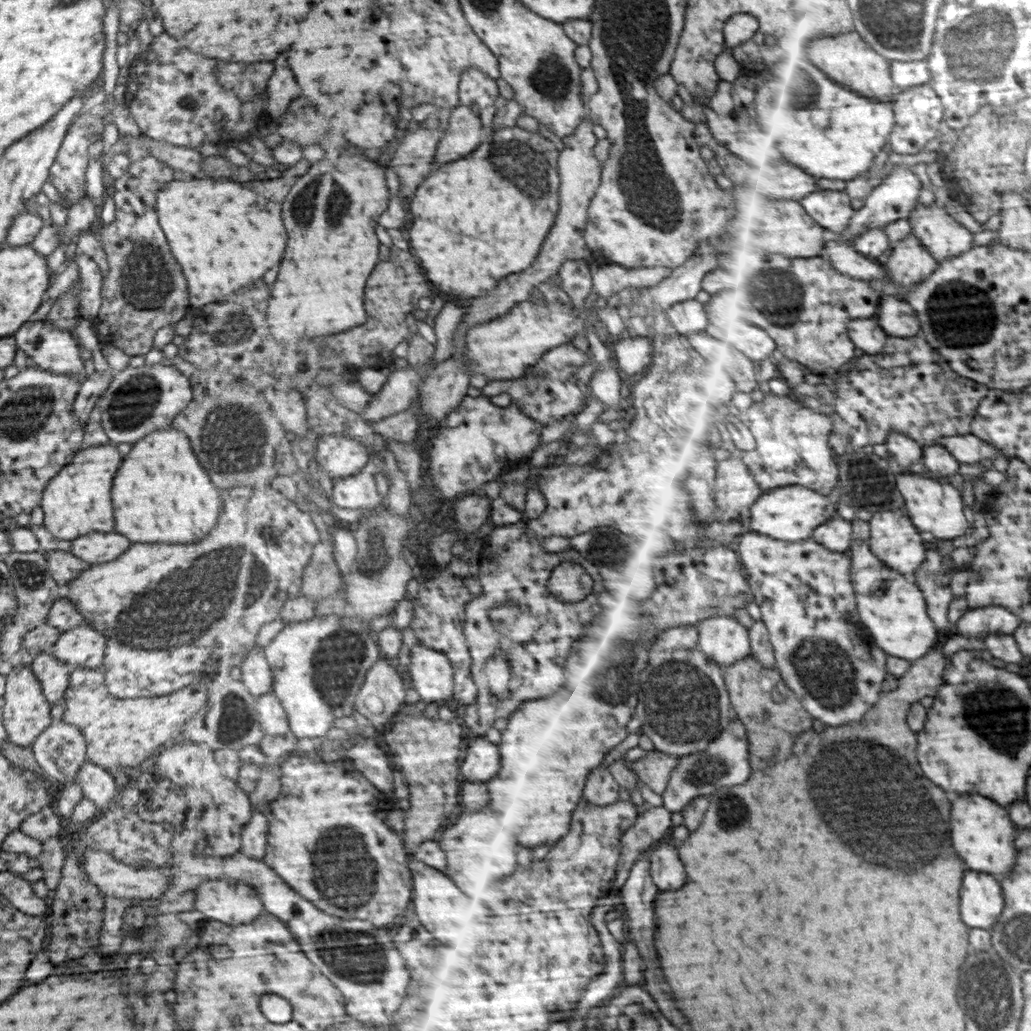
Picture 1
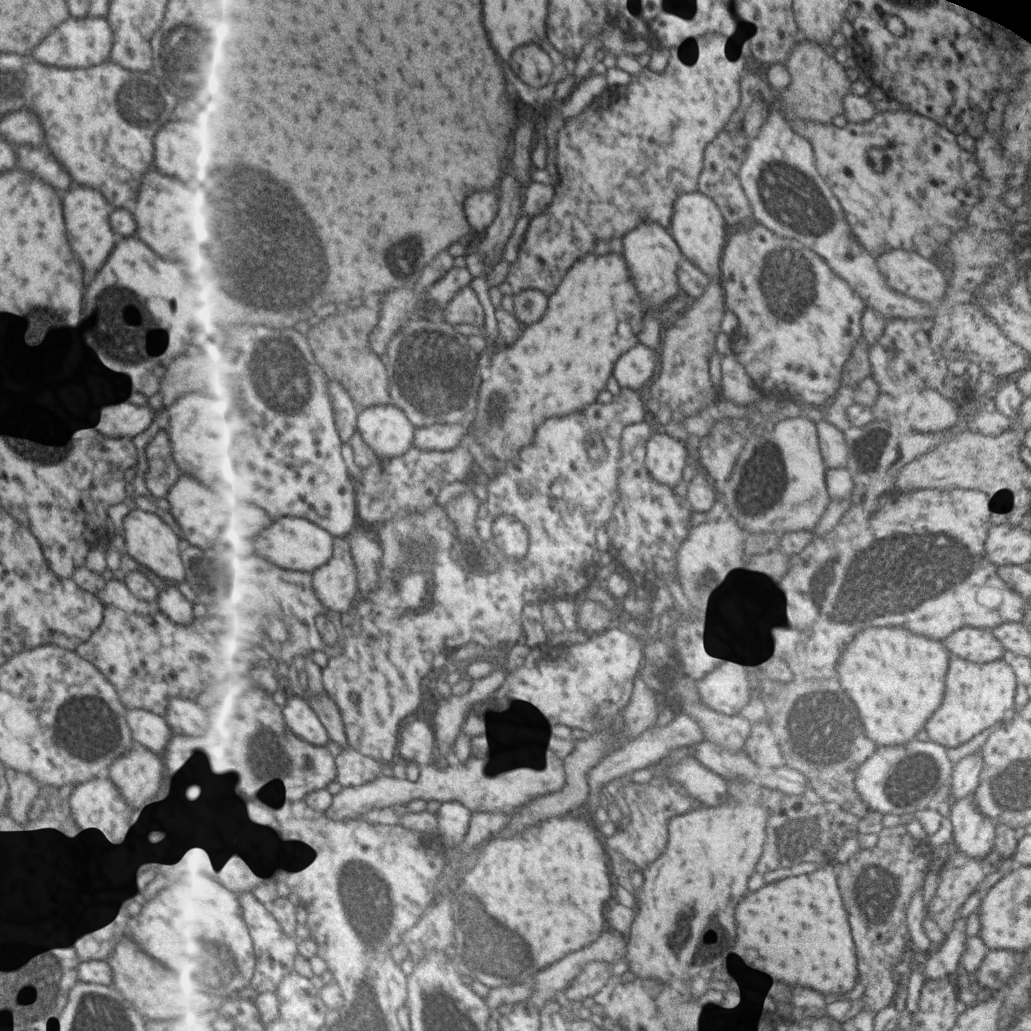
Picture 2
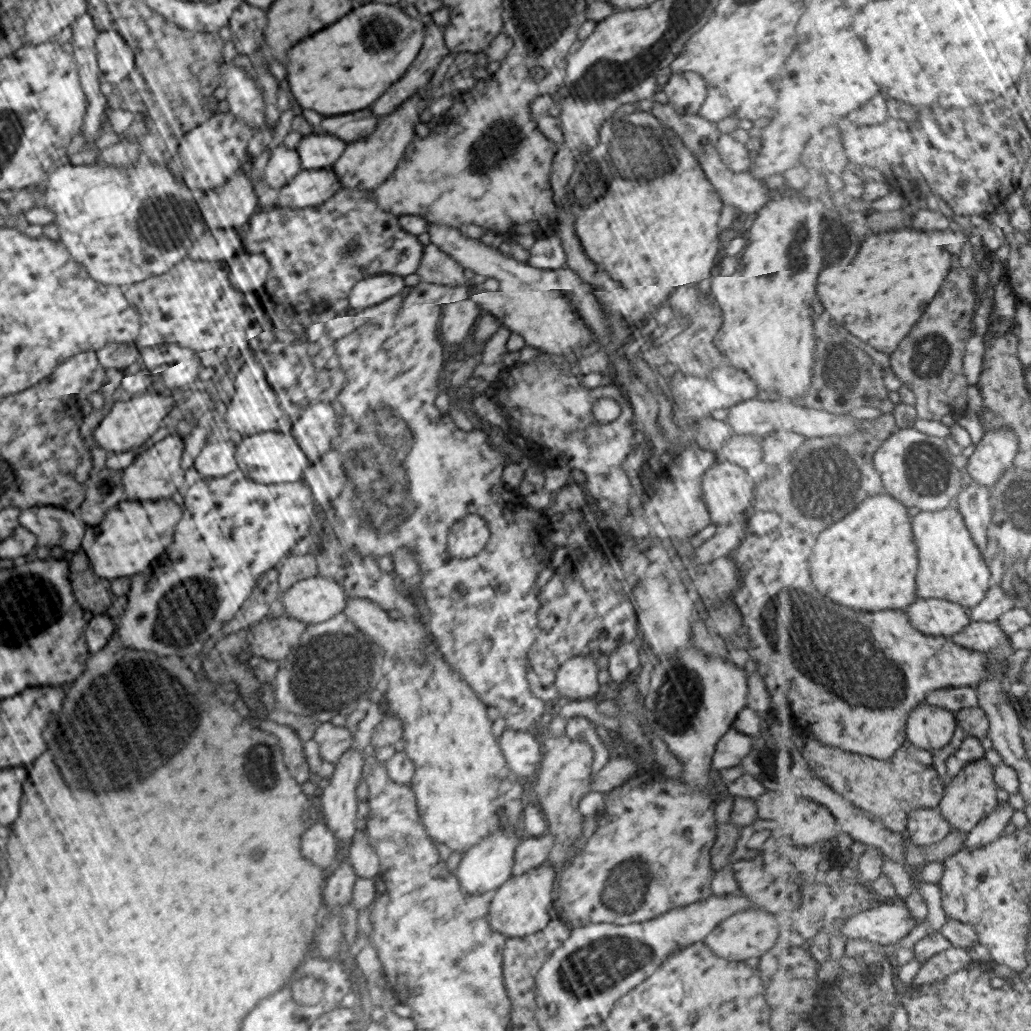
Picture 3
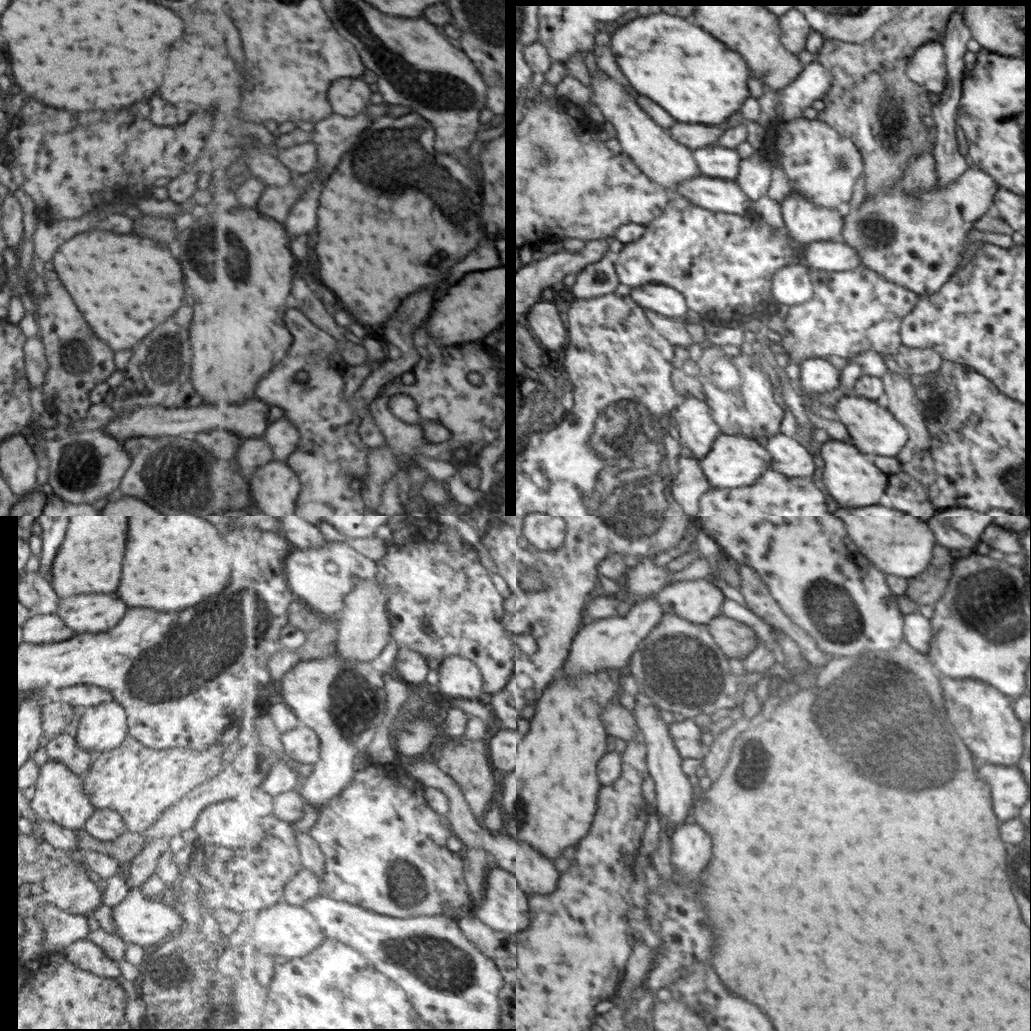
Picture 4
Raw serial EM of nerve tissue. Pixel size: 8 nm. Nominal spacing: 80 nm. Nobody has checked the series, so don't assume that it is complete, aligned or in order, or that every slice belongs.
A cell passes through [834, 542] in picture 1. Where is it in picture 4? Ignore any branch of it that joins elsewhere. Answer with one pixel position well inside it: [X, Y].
[791, 459]

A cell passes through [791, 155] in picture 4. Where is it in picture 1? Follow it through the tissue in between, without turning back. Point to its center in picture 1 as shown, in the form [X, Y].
[945, 238]

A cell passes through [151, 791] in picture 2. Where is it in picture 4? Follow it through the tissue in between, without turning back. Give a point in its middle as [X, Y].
[806, 222]

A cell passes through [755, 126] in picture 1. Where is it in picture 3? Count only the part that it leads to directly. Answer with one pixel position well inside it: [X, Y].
[423, 66]

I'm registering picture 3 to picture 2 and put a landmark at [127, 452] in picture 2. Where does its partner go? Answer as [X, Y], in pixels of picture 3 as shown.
[70, 497]

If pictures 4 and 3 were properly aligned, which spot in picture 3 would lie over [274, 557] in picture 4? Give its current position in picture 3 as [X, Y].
[759, 562]

